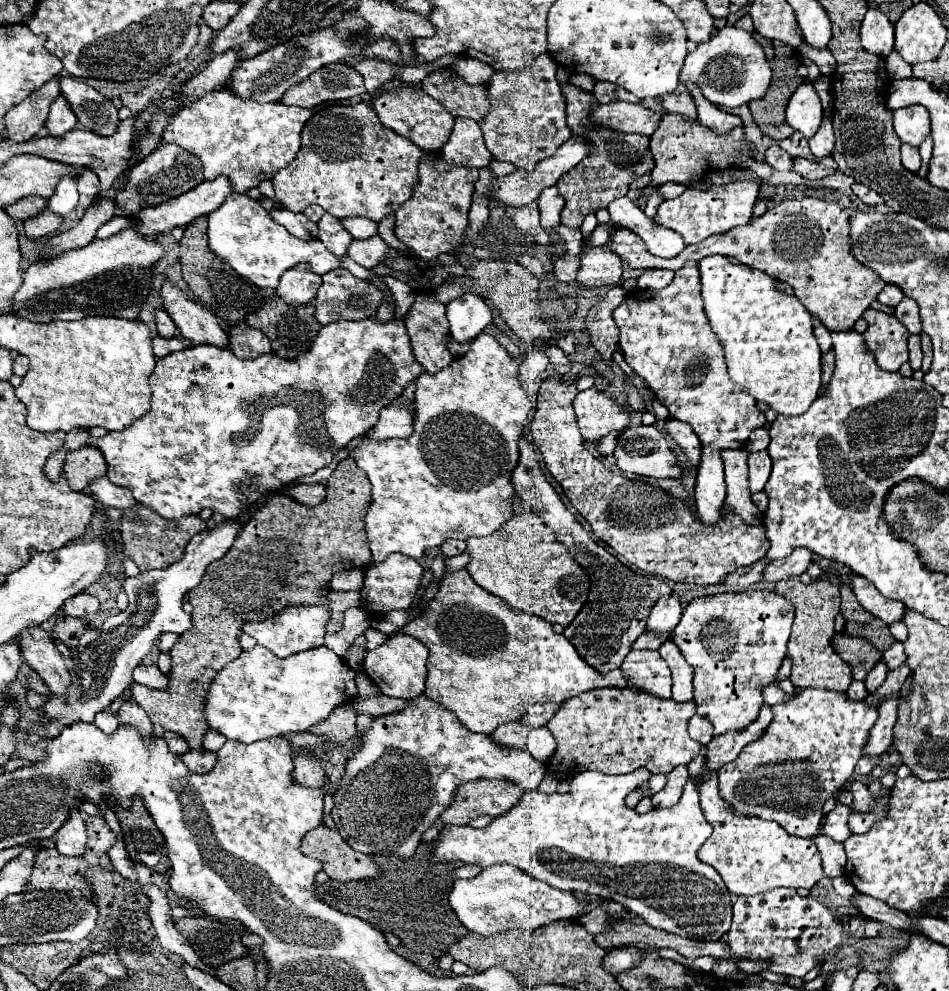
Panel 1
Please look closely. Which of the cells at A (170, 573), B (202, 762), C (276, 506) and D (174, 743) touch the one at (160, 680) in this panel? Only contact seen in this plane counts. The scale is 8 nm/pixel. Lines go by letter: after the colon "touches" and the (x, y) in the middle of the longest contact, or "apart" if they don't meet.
A: touches (134, 670)
B: apart
C: touches (153, 688)
D: apart

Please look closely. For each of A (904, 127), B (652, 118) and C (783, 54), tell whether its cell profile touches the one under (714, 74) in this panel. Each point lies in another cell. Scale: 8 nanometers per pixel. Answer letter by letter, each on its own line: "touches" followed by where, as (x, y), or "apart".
A: apart
B: apart
C: touches (769, 84)

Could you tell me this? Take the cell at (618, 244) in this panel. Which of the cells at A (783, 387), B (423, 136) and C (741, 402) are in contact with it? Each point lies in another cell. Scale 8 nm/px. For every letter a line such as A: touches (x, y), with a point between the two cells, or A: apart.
A: touches (760, 270)
B: apart
C: touches (686, 262)

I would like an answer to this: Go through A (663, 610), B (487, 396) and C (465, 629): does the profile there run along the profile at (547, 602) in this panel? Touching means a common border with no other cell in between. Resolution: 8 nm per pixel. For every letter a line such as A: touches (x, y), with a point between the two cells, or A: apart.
A: apart
B: touches (490, 533)
C: touches (504, 599)

